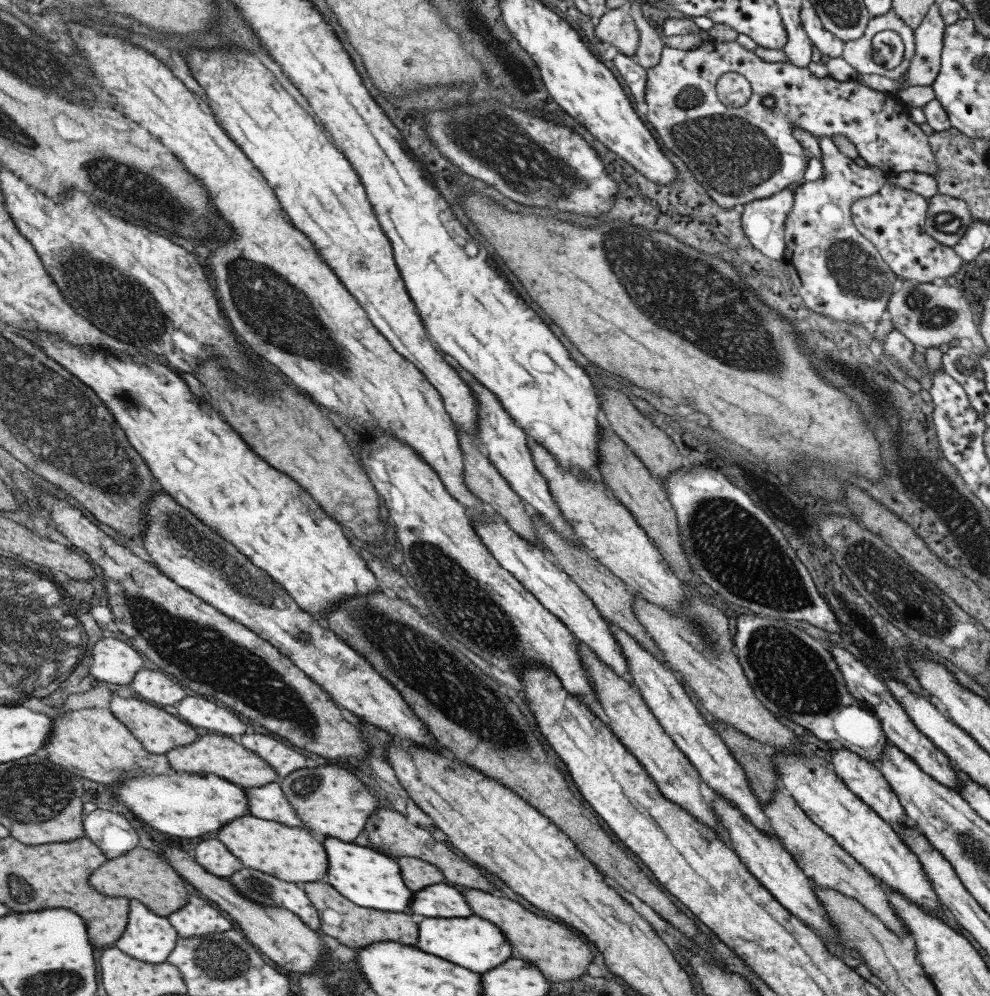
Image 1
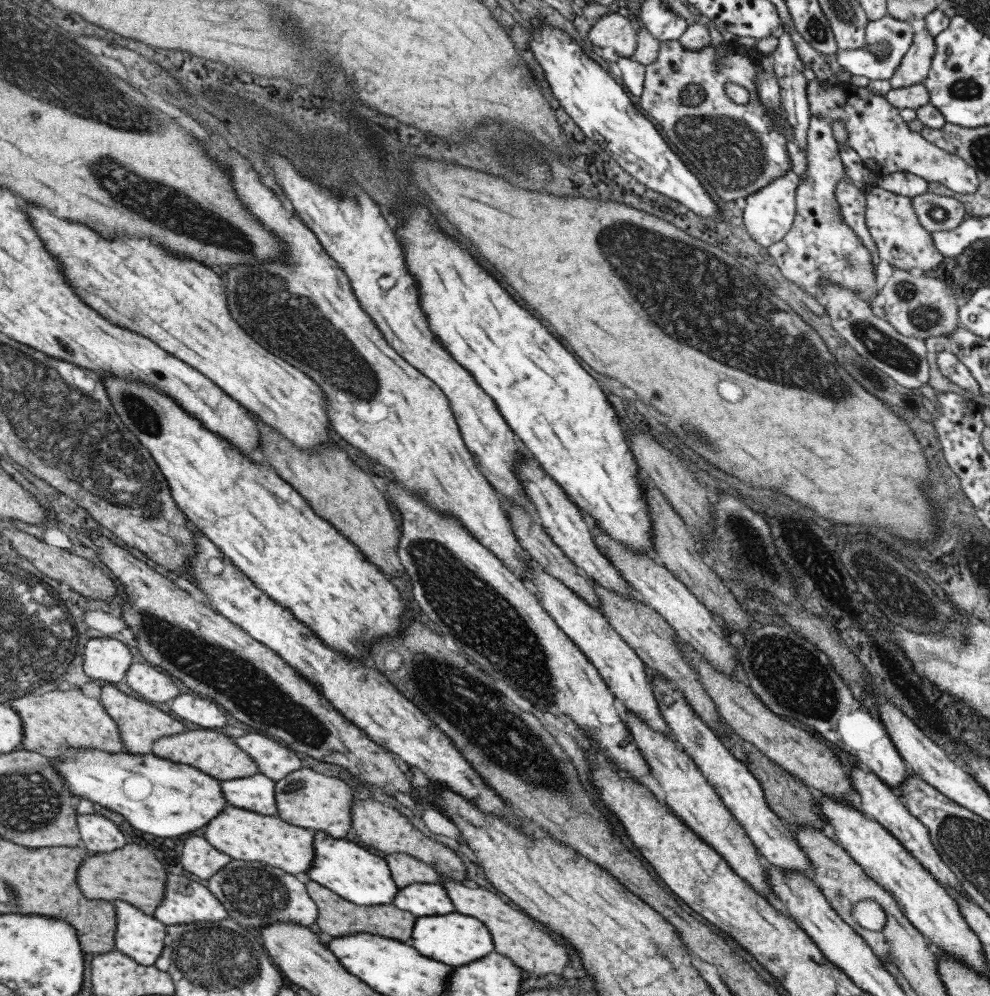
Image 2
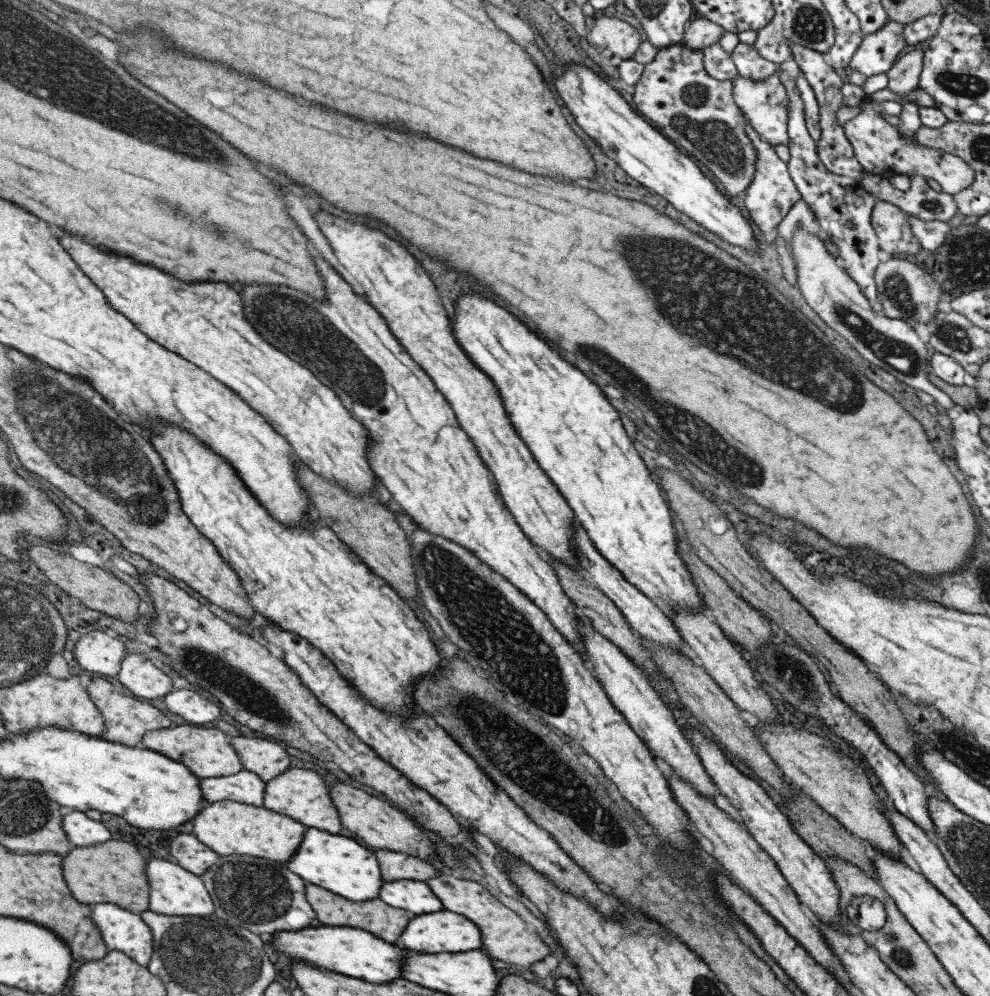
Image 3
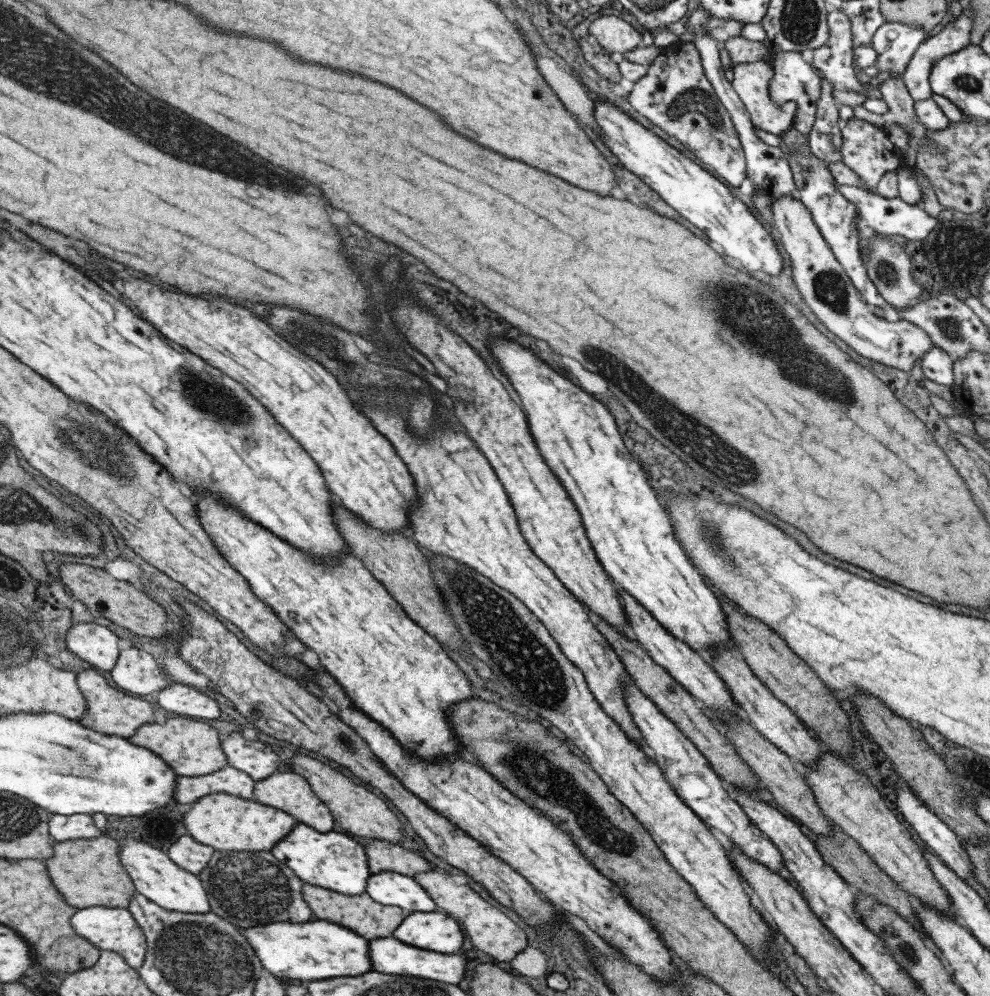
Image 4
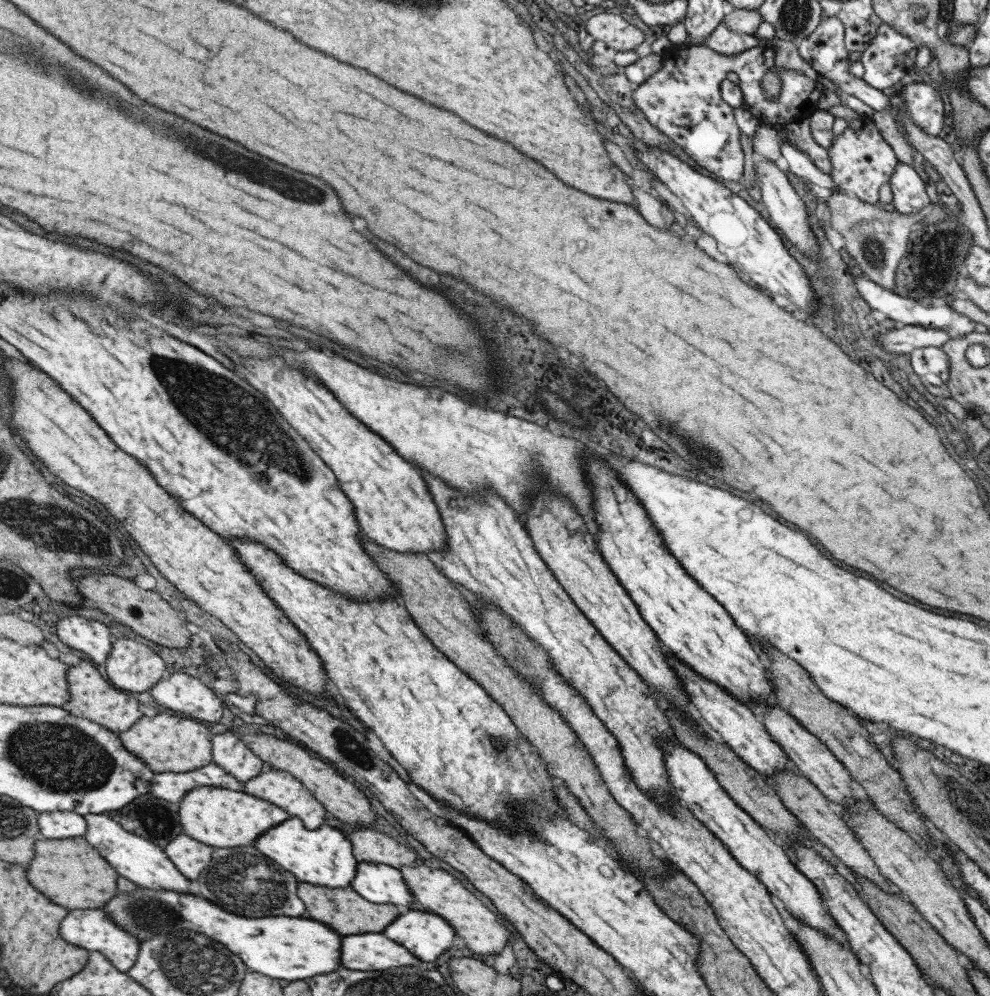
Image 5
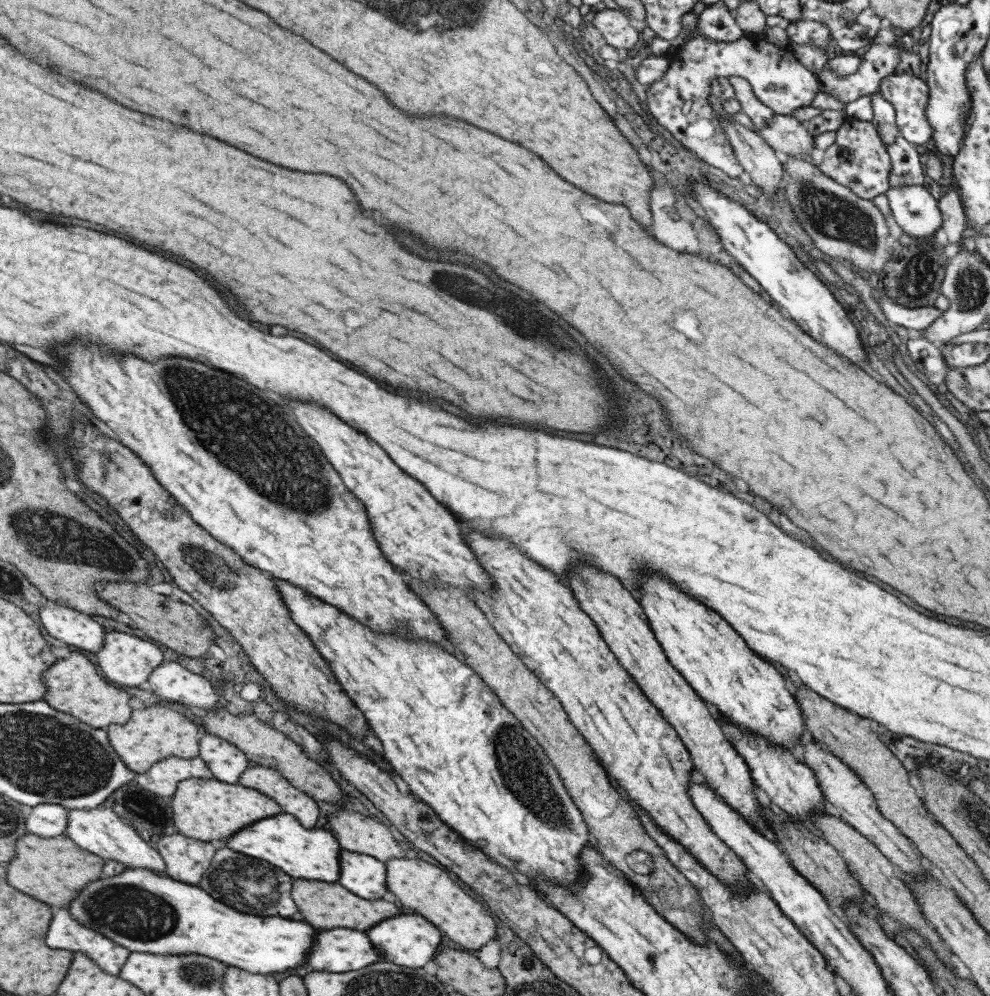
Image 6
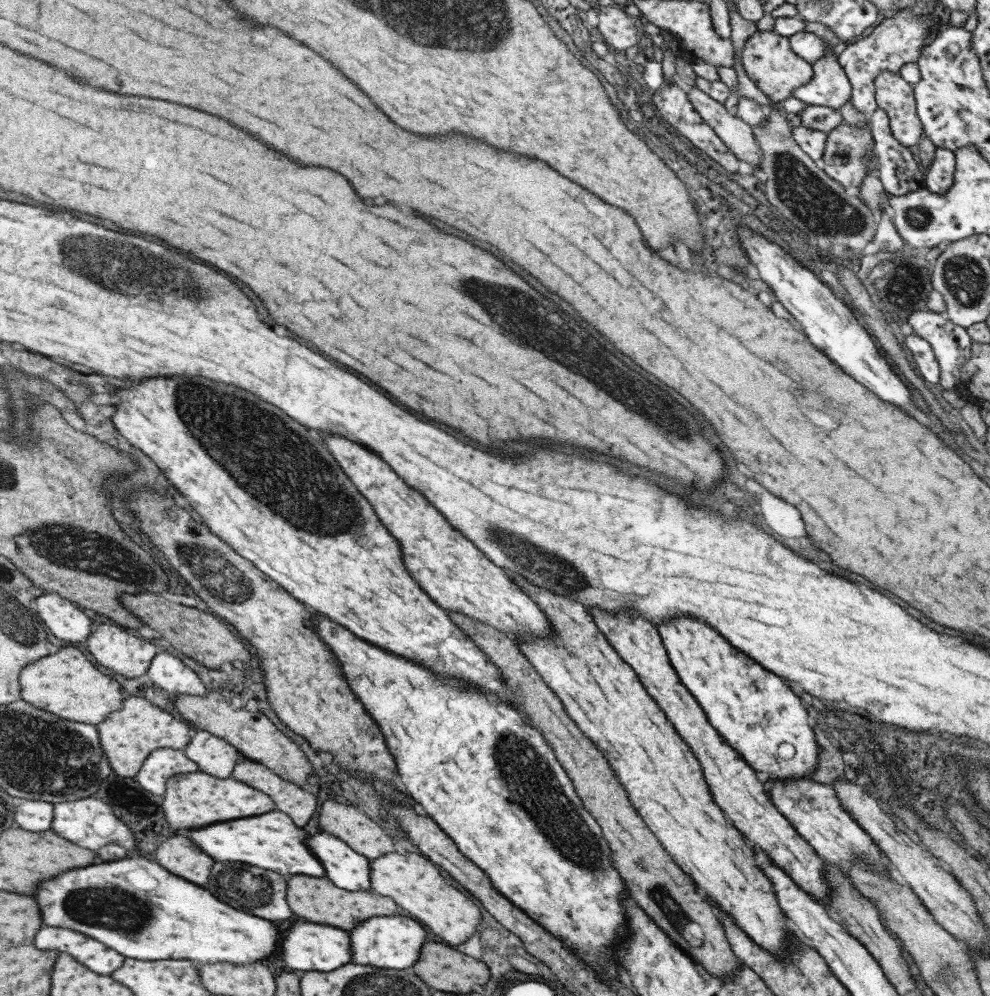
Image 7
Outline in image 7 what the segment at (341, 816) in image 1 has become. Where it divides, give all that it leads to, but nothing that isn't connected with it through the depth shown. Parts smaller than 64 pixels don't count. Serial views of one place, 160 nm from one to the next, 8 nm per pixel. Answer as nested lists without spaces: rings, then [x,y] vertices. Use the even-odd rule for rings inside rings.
[[[249,760],[235,763],[230,777],[270,796],[275,802],[275,810],[289,815],[294,824],[300,828],[309,822],[309,818],[315,812],[317,799],[313,794],[281,779],[262,764]]]

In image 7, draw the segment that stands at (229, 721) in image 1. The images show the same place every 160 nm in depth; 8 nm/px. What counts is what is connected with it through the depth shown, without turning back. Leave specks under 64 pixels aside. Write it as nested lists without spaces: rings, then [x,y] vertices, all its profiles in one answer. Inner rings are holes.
[[[165,650],[152,658],[147,671],[149,680],[169,694],[203,696],[206,686],[184,662]]]

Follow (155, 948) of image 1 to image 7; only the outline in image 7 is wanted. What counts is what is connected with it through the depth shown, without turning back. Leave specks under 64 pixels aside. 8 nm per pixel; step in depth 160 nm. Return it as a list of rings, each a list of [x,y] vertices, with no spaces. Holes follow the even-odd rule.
[[[43,928],[37,934],[37,948],[69,952],[81,960],[81,964],[93,968],[93,972],[101,972],[101,976],[111,976],[124,963],[124,957],[119,952],[105,948],[99,940],[69,928]]]

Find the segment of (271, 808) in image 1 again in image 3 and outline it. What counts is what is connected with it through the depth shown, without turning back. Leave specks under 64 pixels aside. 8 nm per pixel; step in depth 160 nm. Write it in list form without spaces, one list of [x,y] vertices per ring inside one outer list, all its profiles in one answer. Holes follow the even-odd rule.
[[[241,769],[229,776],[201,778],[199,781],[203,798],[211,803],[217,800],[232,800],[241,804],[262,806],[265,783],[253,772]]]

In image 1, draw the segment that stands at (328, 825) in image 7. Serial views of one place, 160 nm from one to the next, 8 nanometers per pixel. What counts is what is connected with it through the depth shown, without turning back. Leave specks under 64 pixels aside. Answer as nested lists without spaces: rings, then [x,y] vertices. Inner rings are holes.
[[[399,856],[395,858],[397,864],[399,864],[399,870],[401,870],[401,878],[403,878],[403,884],[411,890],[411,892],[417,892],[429,884],[437,884],[437,882],[443,882],[443,874],[432,864],[411,858],[409,856]]]

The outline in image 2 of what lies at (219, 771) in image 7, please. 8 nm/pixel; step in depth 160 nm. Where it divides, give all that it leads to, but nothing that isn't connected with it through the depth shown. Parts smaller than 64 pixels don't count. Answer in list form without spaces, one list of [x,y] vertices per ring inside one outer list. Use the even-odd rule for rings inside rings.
[[[250,732],[233,739],[236,746],[257,764],[258,772],[271,780],[281,780],[301,768],[298,753],[279,746],[261,732]]]

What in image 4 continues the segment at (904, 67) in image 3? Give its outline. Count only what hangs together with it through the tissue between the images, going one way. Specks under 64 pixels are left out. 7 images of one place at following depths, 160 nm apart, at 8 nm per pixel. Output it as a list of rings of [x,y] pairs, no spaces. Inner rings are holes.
[[[889,75],[878,87],[881,98],[887,105],[887,112],[879,115],[865,110],[861,105],[853,106],[853,117],[877,128],[886,130],[891,125],[897,125],[907,129],[910,134],[908,147],[900,150],[903,165],[913,168],[915,164],[915,153],[921,145],[928,143],[928,133],[921,123],[917,121],[913,109],[914,101],[900,75]]]

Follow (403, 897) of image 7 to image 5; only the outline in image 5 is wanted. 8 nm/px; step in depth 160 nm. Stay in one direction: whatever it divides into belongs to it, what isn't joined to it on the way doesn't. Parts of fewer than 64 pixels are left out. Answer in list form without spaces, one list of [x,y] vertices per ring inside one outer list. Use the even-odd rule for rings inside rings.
[[[420,862],[414,866],[402,866],[398,871],[401,873],[403,882],[407,885],[410,893],[417,904],[421,904],[425,910],[441,916],[447,920],[455,934],[463,938],[465,946],[472,953],[480,955],[497,955],[503,951],[503,947],[510,941],[511,934],[505,926],[499,922],[499,918],[488,910],[473,893],[465,889],[461,883],[443,869],[431,869]]]

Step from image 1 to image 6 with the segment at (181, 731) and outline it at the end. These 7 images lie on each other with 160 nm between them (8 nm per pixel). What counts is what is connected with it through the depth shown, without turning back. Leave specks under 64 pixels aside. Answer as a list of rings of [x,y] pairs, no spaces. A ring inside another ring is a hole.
[[[73,651],[67,659],[59,659],[45,673],[44,681],[48,686],[45,701],[58,711],[75,716],[95,728],[105,730],[110,724],[125,724],[131,718],[132,709],[127,705],[130,694],[101,680],[97,666],[79,652]]]

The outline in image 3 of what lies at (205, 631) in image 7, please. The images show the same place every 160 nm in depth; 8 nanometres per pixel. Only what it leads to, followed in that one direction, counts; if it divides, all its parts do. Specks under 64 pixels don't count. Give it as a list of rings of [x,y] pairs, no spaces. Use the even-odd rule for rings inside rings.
[[[33,538],[29,542],[33,542],[33,544],[28,546],[28,554],[32,562],[52,583],[67,592],[69,596],[76,597],[89,609],[103,612],[107,616],[119,619],[122,622],[130,623],[133,620],[137,620],[137,606],[139,606],[140,598],[127,584],[101,567],[98,568],[75,560],[69,553],[53,550],[53,548],[49,548],[46,544],[35,541]]]

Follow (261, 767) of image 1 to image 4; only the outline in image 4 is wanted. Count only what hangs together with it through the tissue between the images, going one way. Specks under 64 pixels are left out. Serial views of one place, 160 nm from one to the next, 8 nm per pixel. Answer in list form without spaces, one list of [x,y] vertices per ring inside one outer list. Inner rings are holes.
[[[188,717],[169,718],[159,725],[155,722],[142,724],[129,737],[133,745],[152,750],[176,776],[203,776],[227,766],[226,756],[220,747],[221,735],[207,723]]]

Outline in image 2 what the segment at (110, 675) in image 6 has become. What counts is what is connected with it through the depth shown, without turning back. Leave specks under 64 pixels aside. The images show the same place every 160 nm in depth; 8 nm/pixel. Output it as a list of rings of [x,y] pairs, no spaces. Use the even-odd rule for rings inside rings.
[[[135,661],[128,667],[127,674],[124,675],[125,684],[134,690],[145,700],[167,703],[173,700],[178,694],[177,686],[171,681],[170,675],[161,674],[149,666],[145,666],[144,661]]]

